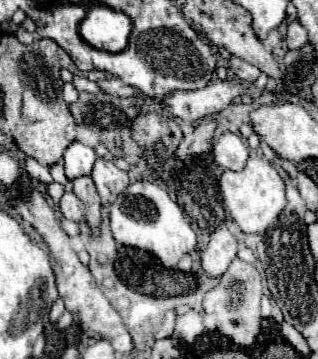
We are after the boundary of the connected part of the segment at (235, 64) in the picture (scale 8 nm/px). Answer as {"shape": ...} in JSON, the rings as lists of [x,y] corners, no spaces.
{"shape":[[[231,57],[229,69],[231,69],[239,79],[249,81],[249,83],[253,83],[253,81],[261,75],[261,71],[259,71],[255,65],[251,65],[251,63],[247,63],[247,61],[239,59],[239,57]]]}

